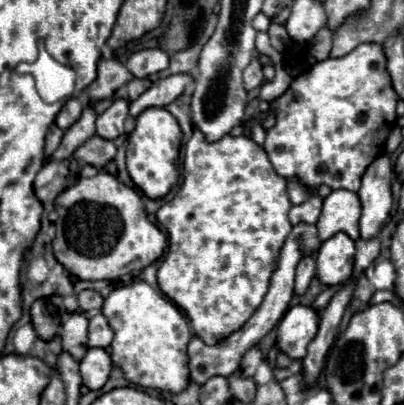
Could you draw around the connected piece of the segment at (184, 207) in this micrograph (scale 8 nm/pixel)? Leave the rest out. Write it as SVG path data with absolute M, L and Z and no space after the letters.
M194 129L194 135L190 137L190 141L186 143L186 155L184 155L184 179L182 179L182 185L178 189L178 193L174 195L172 201L168 201L166 205L162 205L156 213L158 217L158 223L168 231L168 253L158 269L158 287L160 291L174 303L178 305L186 317L190 317L190 323L192 323L192 329L194 329L194 335L198 335L204 343L208 345L216 345L218 341L222 341L224 337L228 337L230 333L238 331L246 321L248 317L252 317L252 313L258 309L258 305L262 303L268 287L270 287L270 277L272 273L276 271L276 259L278 259L278 253L292 229L290 221L288 221L288 211L290 211L292 203L290 203L290 197L286 193L286 179L280 177L274 169L272 169L272 163L268 161L268 155L264 151L262 145L254 143L250 137L246 135L240 135L240 137L232 137L232 135L224 135L220 141L204 141L204 133L200 133L200 129Z

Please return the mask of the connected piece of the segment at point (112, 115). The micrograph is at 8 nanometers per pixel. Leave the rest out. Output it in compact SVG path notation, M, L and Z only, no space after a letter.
M114 99L112 105L98 115L96 119L96 133L104 139L116 139L124 133L124 123L128 119L128 101L126 99Z

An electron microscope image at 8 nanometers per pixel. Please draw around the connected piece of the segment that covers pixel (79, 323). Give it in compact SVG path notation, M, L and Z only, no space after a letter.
M70 313L62 325L62 349L68 351L76 361L80 361L86 353L86 335L88 335L88 319L84 313Z

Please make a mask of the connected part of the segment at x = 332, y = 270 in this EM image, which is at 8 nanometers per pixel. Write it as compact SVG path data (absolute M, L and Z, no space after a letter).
M336 233L324 241L316 255L316 275L324 285L342 285L352 275L354 241L346 233Z

